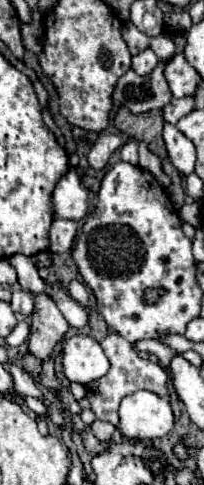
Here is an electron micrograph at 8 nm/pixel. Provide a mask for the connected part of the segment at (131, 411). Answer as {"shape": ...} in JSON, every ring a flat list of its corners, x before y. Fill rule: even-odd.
{"shape":[[136,391,120,403,120,433,132,441,152,441,168,435,174,415,168,399,152,391]]}

